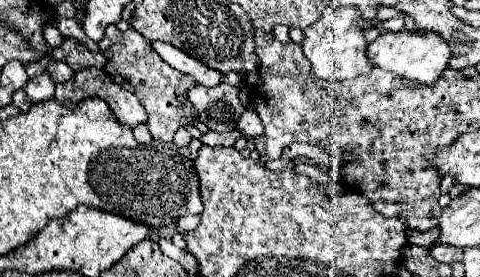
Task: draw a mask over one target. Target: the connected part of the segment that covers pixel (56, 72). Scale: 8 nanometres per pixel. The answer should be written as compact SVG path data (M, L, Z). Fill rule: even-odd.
M52 61L48 67L46 67L46 73L52 77L54 83L64 83L72 77L72 69L64 63L64 61Z

